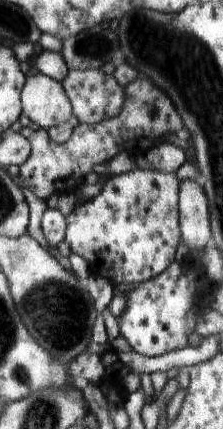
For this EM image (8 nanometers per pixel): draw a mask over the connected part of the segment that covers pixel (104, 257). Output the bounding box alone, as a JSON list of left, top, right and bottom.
[65,168,182,285]

